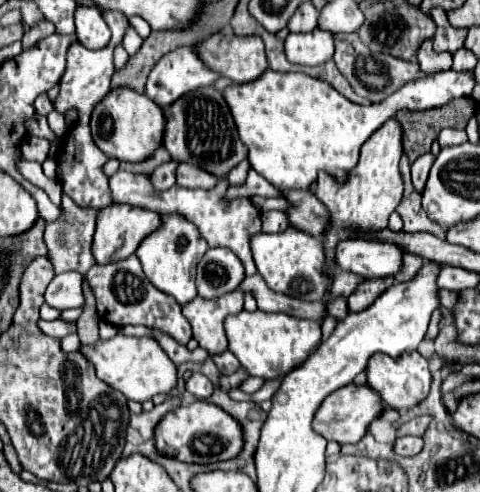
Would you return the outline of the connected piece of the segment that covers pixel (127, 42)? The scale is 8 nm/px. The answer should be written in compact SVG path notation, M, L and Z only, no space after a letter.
M130 27L130 29L126 31L126 35L124 35L122 45L124 45L124 49L128 51L128 55L136 55L136 53L140 51L140 47L142 47L142 39L140 39L140 35Z

